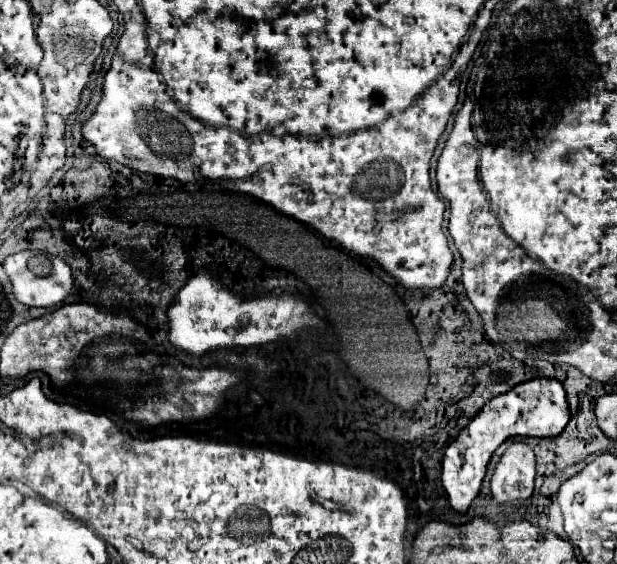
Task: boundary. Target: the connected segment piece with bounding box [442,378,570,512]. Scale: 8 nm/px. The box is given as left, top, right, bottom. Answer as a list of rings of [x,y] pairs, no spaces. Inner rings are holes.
[[[534,378],[514,386],[510,392],[492,398],[472,420],[460,430],[454,442],[448,444],[442,460],[442,486],[448,494],[450,506],[466,512],[470,502],[478,496],[486,466],[494,450],[510,436],[558,436],[570,420],[566,392],[558,380]]]

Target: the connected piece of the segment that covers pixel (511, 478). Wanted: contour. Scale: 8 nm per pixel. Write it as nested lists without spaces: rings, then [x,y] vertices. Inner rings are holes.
[[[514,442],[500,458],[492,476],[492,496],[496,502],[526,500],[532,496],[536,476],[536,456],[524,442]]]

